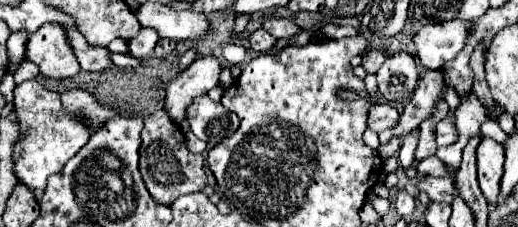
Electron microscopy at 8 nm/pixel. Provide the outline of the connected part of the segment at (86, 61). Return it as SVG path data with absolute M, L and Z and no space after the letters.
M66 28L66 32L70 36L70 44L74 48L74 54L78 56L82 70L94 72L94 68L108 68L112 64L112 60L110 60L112 52L108 48L88 44L76 28Z

